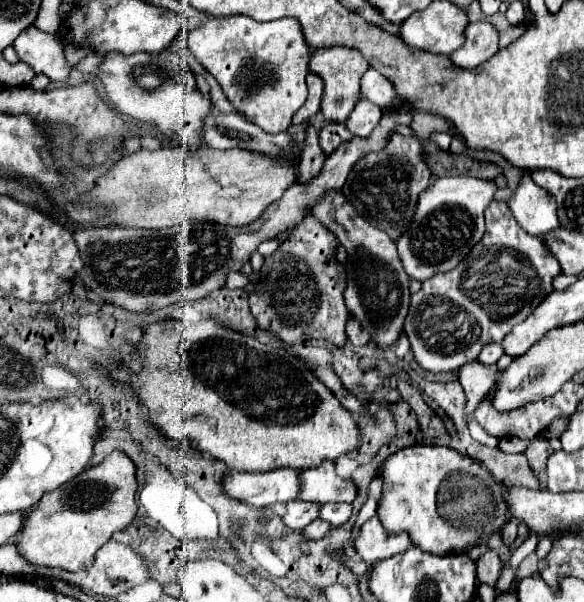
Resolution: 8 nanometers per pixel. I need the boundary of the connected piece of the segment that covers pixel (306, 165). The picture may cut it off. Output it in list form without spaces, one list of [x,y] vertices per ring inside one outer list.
[[[308,123],[306,127],[306,139],[304,139],[304,147],[302,147],[302,155],[300,155],[300,181],[306,183],[308,179],[312,179],[314,175],[320,173],[326,153],[320,149],[318,145],[320,137],[318,137],[318,129]]]

